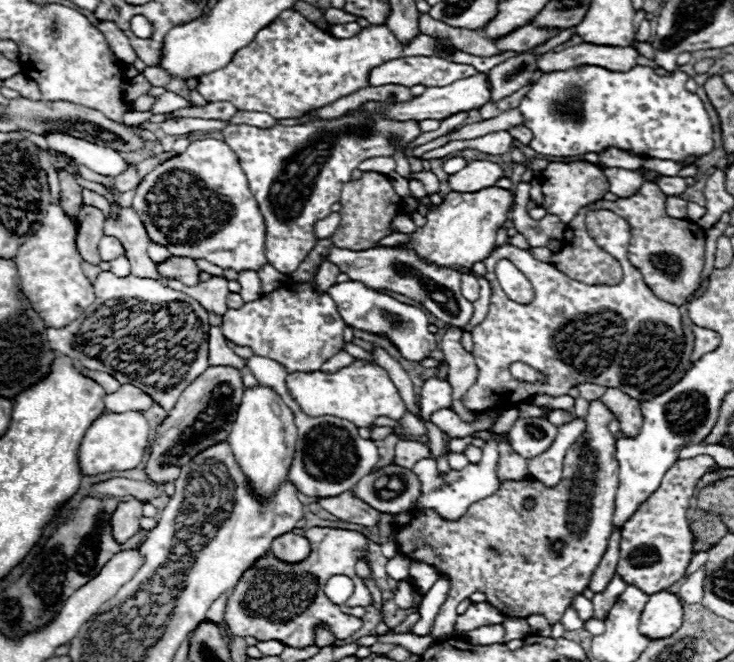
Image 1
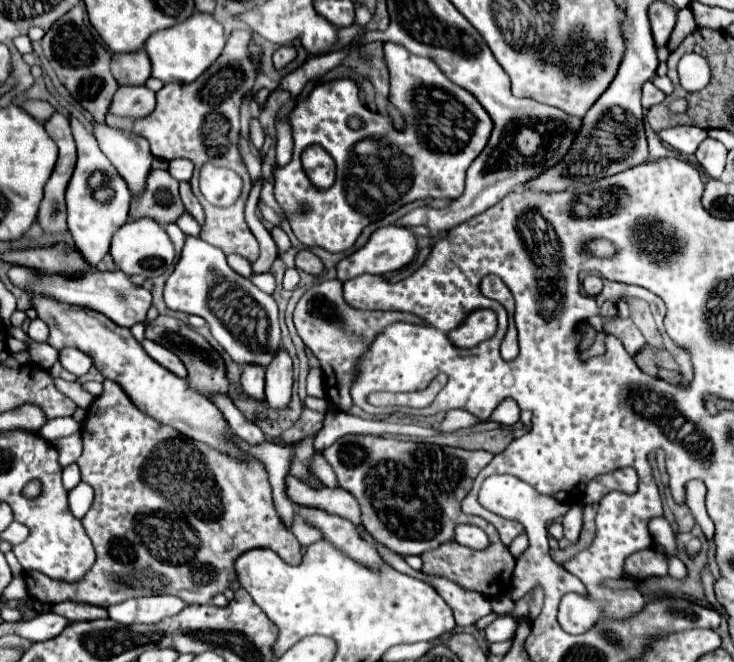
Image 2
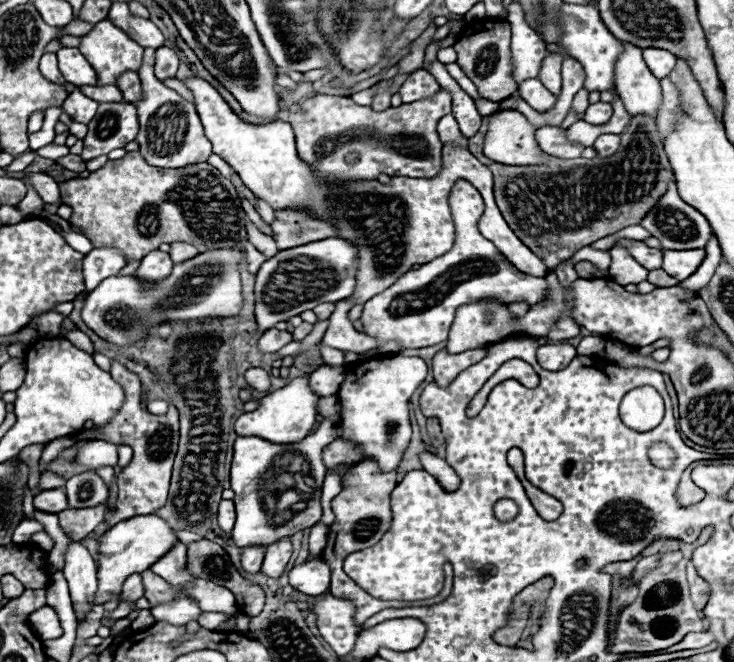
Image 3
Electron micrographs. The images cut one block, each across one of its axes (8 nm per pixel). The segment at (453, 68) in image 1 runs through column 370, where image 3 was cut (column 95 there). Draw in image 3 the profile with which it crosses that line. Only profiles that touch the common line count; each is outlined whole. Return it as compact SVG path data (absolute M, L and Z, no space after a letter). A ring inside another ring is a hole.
M60 48L56 54L58 66L64 74L64 78L76 86L94 86L96 84L96 70L90 66L90 62L80 54L78 48Z

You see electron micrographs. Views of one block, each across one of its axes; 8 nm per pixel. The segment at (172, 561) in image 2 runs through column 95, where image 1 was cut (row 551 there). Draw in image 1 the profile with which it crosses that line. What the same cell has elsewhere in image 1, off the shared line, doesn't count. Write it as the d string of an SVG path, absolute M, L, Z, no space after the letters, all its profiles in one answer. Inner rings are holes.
M592 400L586 416L586 432L584 432L584 444L586 448L568 448L564 456L564 472L562 482L556 488L542 488L540 482L524 480L522 484L502 484L498 492L488 496L486 500L478 500L472 504L458 522L444 520L434 514L434 510L414 514L410 526L396 526L390 514L382 514L380 520L380 536L386 540L390 536L390 530L396 530L396 542L398 550L406 554L410 560L420 560L426 564L434 564L434 568L444 574L450 580L450 592L446 602L442 604L440 612L434 618L434 626L430 630L430 636L434 640L448 640L452 636L452 626L456 622L456 606L466 600L472 592L484 592L488 596L488 602L494 604L502 614L514 616L514 618L528 618L530 614L542 614L550 624L558 622L572 602L576 594L582 594L588 588L588 582L602 560L608 538L612 534L612 518L614 518L614 498L618 490L618 462L616 462L616 440L612 438L612 432L608 430L608 424L614 420L614 414L600 402ZM534 496L536 506L534 510L524 510L522 502L524 498ZM554 540L566 540L564 552L560 556L554 556L548 552L550 542Z

